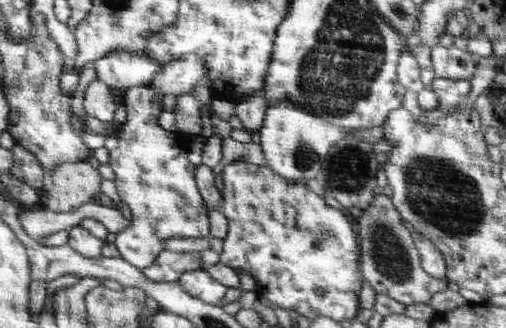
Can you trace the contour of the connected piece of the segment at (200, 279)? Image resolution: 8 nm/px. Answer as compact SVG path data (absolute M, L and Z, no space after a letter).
M205 269L198 271L185 271L177 282L182 286L182 289L201 299L204 303L218 305L229 287L223 286L215 279L210 277L210 274Z

